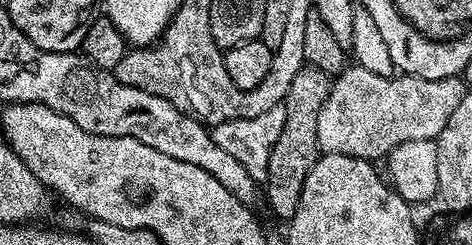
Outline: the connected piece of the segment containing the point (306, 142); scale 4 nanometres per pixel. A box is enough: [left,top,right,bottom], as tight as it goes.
[265,64,332,220]

